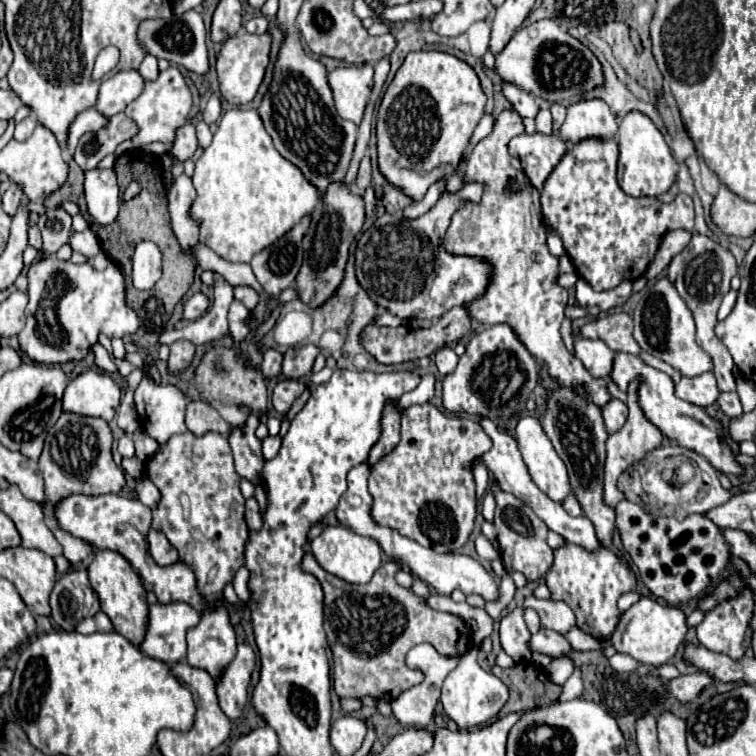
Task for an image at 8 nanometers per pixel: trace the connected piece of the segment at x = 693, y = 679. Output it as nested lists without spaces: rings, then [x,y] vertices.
[[[692,673],[692,675],[680,675],[680,677],[676,677],[676,679],[672,679],[670,683],[668,683],[668,689],[670,689],[670,693],[678,699],[678,701],[682,701],[682,703],[688,703],[688,701],[694,701],[698,695],[700,695],[700,691],[704,689],[704,687],[708,687],[708,685],[712,685],[714,681],[712,681],[712,677],[708,677],[708,673]]]

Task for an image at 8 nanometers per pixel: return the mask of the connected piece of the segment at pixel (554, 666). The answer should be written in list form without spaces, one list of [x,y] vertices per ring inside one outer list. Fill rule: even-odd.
[[[558,657],[558,659],[552,659],[552,663],[546,667],[546,673],[548,677],[556,683],[556,685],[564,685],[564,681],[572,675],[574,671],[574,665],[568,657]]]

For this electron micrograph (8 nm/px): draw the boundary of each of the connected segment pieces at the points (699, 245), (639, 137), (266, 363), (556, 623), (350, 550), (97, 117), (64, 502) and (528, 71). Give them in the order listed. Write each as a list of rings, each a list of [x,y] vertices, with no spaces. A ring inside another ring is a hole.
[[[696,233],[690,241],[690,245],[678,253],[670,265],[668,265],[668,277],[674,281],[680,297],[686,301],[688,309],[694,315],[696,322],[696,341],[700,347],[710,355],[712,363],[714,363],[714,371],[716,371],[716,379],[720,381],[720,389],[722,391],[736,391],[736,381],[732,377],[732,355],[728,353],[728,349],[722,345],[722,341],[716,337],[714,327],[716,327],[716,313],[720,307],[722,297],[730,291],[730,279],[736,275],[736,259],[734,255],[724,249],[722,245],[718,245],[716,241],[712,241],[706,235]]]
[[[630,111],[628,115],[624,115],[624,119],[620,121],[618,135],[616,135],[616,143],[620,149],[618,179],[620,179],[620,187],[624,189],[624,193],[632,197],[642,197],[642,195],[656,197],[670,189],[678,173],[678,163],[674,161],[664,135],[660,133],[660,129],[652,123],[648,115],[638,113],[638,111]]]
[[[268,349],[268,351],[264,353],[264,361],[262,361],[260,369],[262,369],[262,375],[264,375],[266,379],[278,377],[278,375],[280,375],[280,369],[282,369],[282,353],[278,353],[278,351],[274,351],[274,349]]]
[[[530,595],[526,597],[524,607],[530,607],[538,613],[544,629],[566,633],[570,627],[576,625],[576,617],[564,601],[552,601],[552,599],[544,601],[544,599],[536,599],[534,595]]]
[[[336,525],[336,527],[326,527],[322,531],[322,535],[318,535],[312,543],[312,555],[316,557],[316,561],[320,563],[322,569],[326,569],[328,573],[348,581],[348,583],[368,583],[372,579],[372,575],[376,573],[376,569],[380,569],[382,565],[382,549],[376,541],[372,541],[370,537],[360,537],[358,533],[352,533],[352,529],[344,527],[344,525]]]
[[[86,109],[84,113],[80,113],[74,123],[70,125],[70,133],[68,133],[68,151],[74,153],[74,147],[78,143],[78,139],[88,133],[88,131],[96,131],[102,129],[104,125],[108,125],[108,117],[104,117],[102,113],[98,113],[96,109]]]
[[[110,493],[110,495],[70,495],[70,497],[60,499],[58,503],[50,503],[50,507],[54,511],[58,525],[64,531],[72,533],[78,539],[84,539],[94,551],[116,551],[124,559],[128,559],[130,565],[140,575],[144,589],[156,593],[160,603],[184,601],[184,603],[190,603],[196,611],[204,609],[204,603],[200,601],[200,597],[196,593],[194,573],[186,563],[178,561],[170,567],[160,567],[150,557],[146,535],[150,529],[152,513],[138,499],[126,499],[126,497],[120,497],[114,493]]]
[[[552,19],[534,21],[518,29],[504,51],[496,55],[496,73],[502,81],[516,83],[548,103],[582,99],[588,91],[604,85],[602,65],[596,55],[570,33],[562,31]]]

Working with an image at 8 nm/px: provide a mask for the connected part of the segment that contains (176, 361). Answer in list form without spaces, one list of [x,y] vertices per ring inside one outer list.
[[[176,341],[172,347],[170,347],[170,359],[168,359],[168,369],[178,373],[182,371],[194,357],[194,343],[190,341]]]

